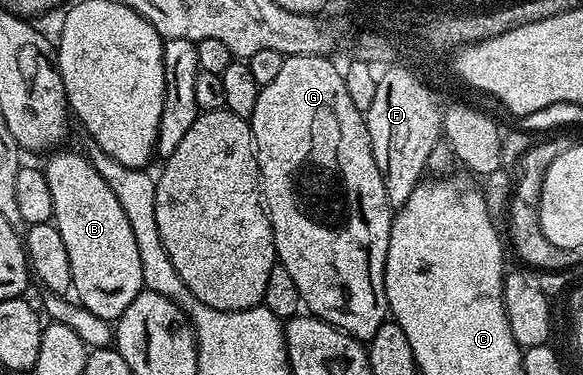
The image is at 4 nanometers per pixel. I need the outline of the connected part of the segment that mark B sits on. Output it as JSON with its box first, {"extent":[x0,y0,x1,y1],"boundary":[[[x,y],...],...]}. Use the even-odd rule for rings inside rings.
{"extent":[44,149,144,320],"boundary":[[[55,149],[47,157],[51,158],[44,163],[44,169],[48,188],[52,188],[52,221],[64,239],[68,264],[72,264],[72,290],[88,312],[117,320],[144,289],[136,236],[132,236],[132,224],[120,208],[116,192],[104,184],[104,176],[96,172],[94,163],[85,153],[62,149]]]}

